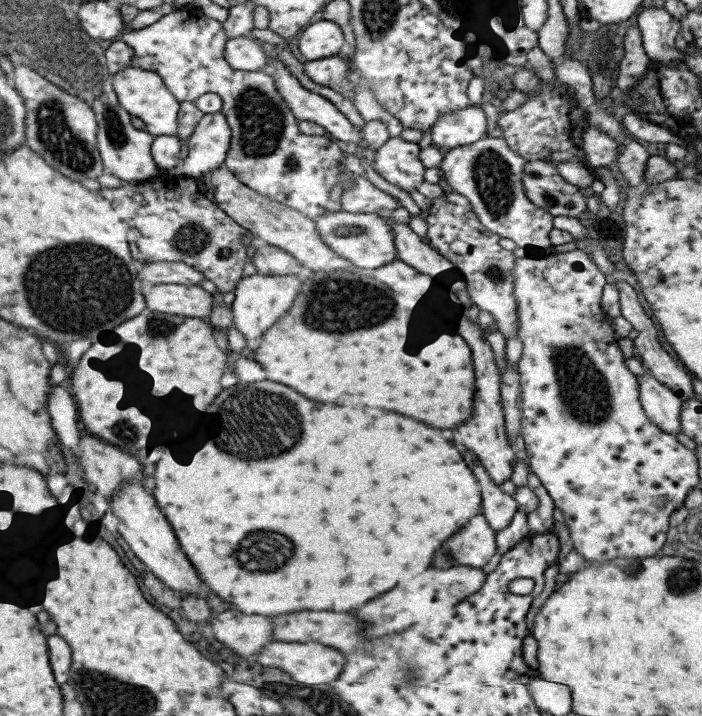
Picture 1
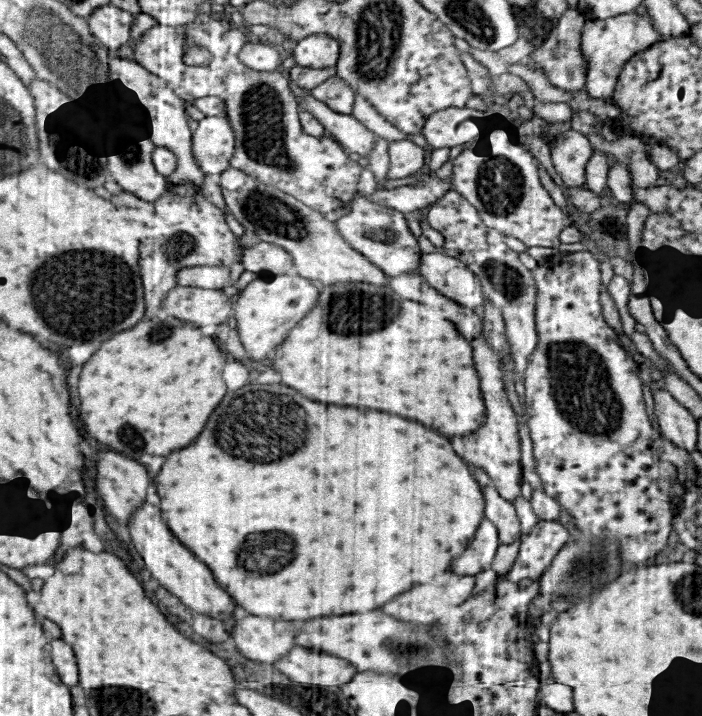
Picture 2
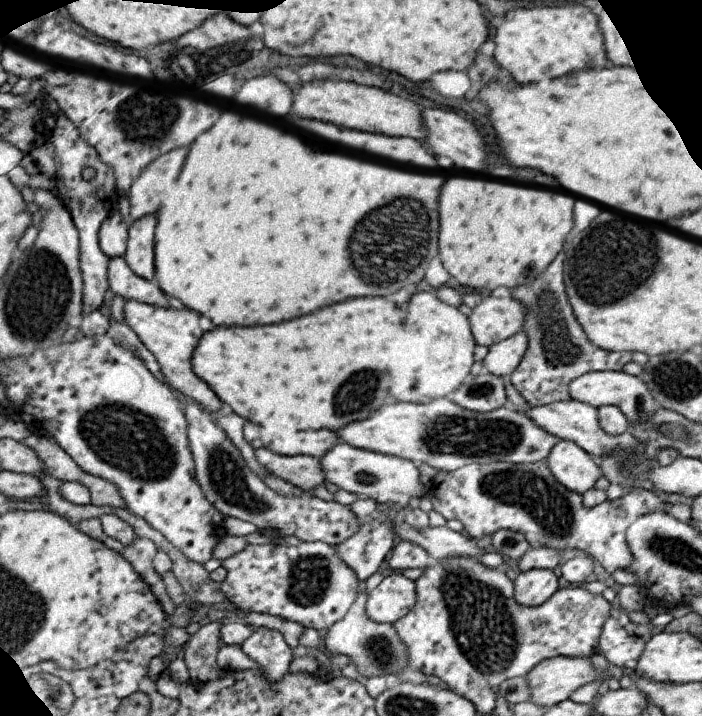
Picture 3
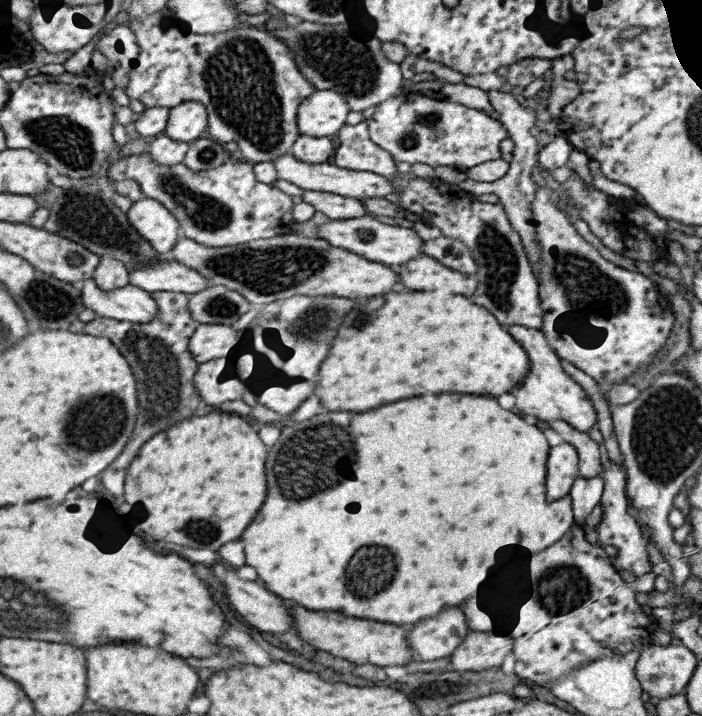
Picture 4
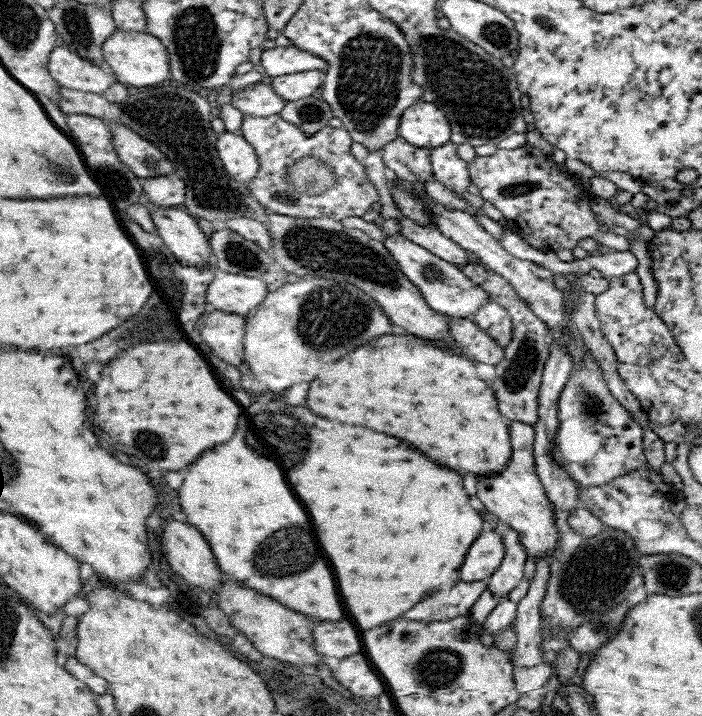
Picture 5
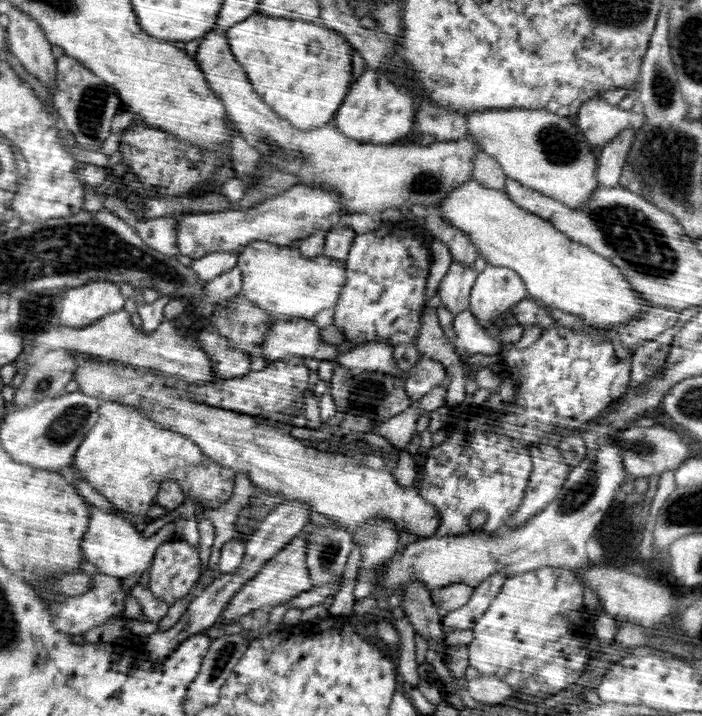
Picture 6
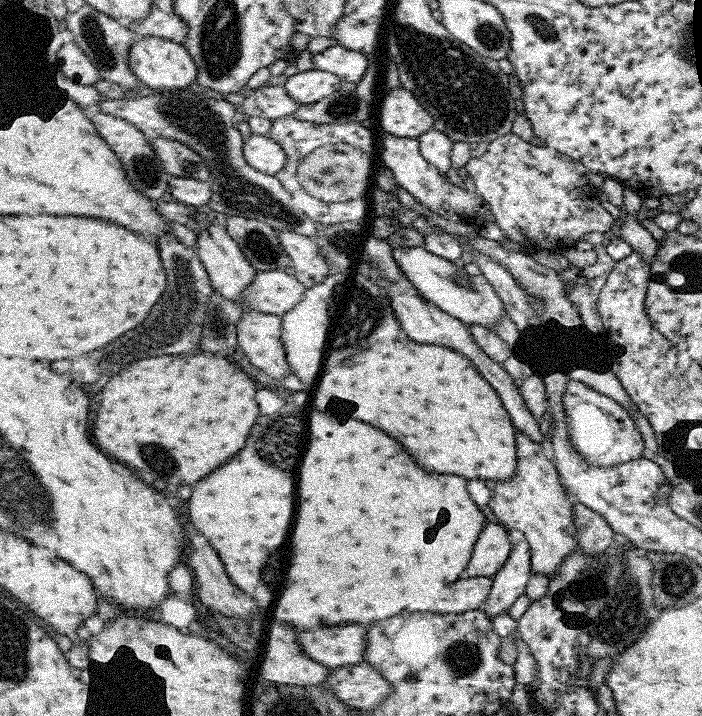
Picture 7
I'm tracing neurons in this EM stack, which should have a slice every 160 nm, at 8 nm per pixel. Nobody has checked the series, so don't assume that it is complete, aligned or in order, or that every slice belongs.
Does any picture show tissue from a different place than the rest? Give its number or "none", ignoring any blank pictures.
6

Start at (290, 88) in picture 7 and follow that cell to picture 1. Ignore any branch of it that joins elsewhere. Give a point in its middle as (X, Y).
(323, 39)

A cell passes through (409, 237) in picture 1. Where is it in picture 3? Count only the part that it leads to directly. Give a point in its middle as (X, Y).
(306, 471)

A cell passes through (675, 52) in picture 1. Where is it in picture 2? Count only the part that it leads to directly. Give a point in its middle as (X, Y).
(667, 21)

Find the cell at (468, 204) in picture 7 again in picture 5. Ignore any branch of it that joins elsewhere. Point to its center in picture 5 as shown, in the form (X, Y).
(408, 163)

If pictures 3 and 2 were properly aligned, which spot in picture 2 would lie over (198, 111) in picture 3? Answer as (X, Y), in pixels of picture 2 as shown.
(375, 632)

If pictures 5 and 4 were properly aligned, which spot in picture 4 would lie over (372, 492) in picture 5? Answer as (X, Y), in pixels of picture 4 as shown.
(437, 457)

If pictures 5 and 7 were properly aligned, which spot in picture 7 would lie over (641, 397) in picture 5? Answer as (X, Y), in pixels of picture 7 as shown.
(641, 393)

